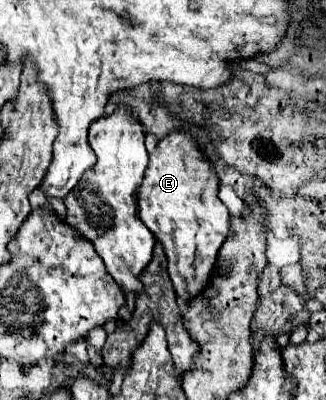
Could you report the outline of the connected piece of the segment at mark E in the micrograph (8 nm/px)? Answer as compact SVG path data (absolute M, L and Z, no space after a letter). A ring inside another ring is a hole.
M169 132L157 142L139 188L139 216L163 244L173 288L183 302L209 282L217 252L229 234L229 210L217 194L217 172L187 132Z

